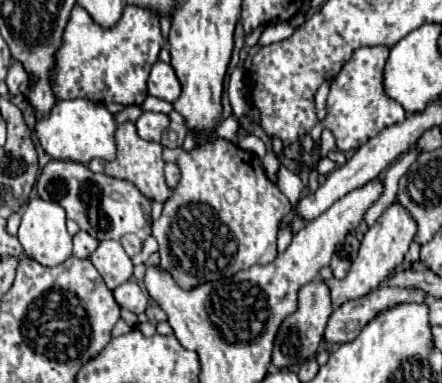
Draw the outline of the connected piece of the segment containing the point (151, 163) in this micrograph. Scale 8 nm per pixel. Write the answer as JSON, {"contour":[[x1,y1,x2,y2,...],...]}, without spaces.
{"contour":[[134,122,118,124,118,126,116,126,116,132,114,132,114,138,116,138,116,158,114,158,112,162,94,158,94,160,88,164,88,168,90,168,92,172,102,172,102,174,108,174,108,176,114,176,114,178,120,178,120,180,130,180,146,198,166,202,166,200,172,196,172,192,168,190,168,186,166,186,166,182,164,182,162,144,142,140,142,138,138,136,138,132,136,132,136,124,134,124]]}

